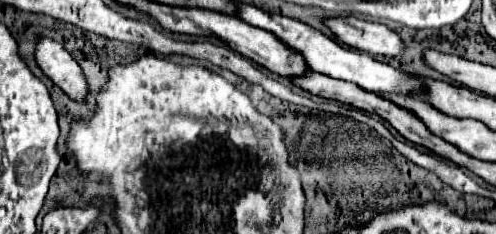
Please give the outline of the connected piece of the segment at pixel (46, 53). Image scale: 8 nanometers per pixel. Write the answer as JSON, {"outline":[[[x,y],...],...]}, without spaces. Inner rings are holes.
{"outline":[[[40,37],[36,45],[36,61],[40,69],[74,101],[84,101],[88,95],[86,75],[72,55],[56,41]]]}

